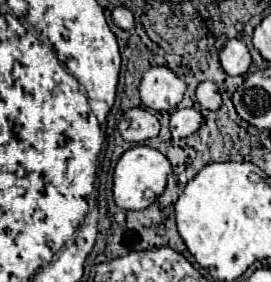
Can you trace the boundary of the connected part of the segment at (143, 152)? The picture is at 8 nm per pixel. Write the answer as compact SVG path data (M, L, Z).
M134 146L134 148L126 150L120 156L116 170L114 170L114 202L116 202L116 206L122 210L144 210L144 208L148 208L164 192L166 178L170 172L172 172L170 162L156 148Z

